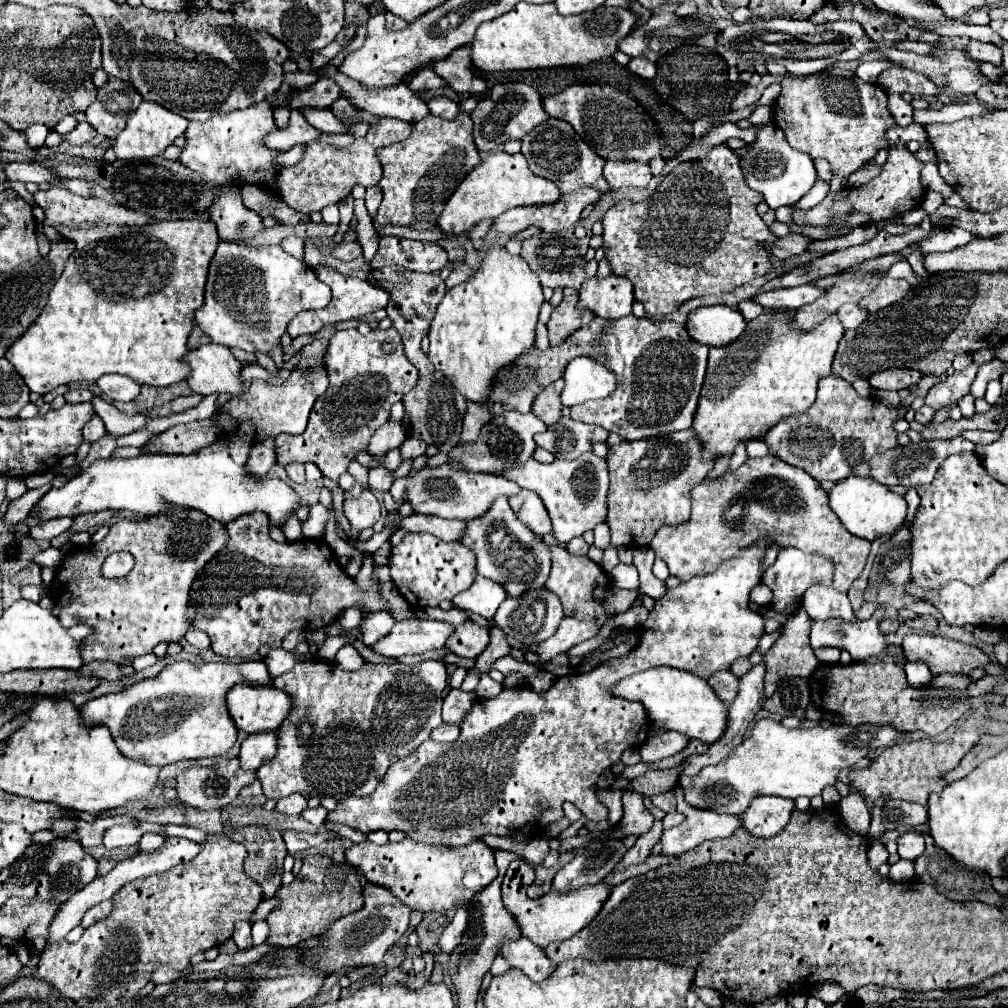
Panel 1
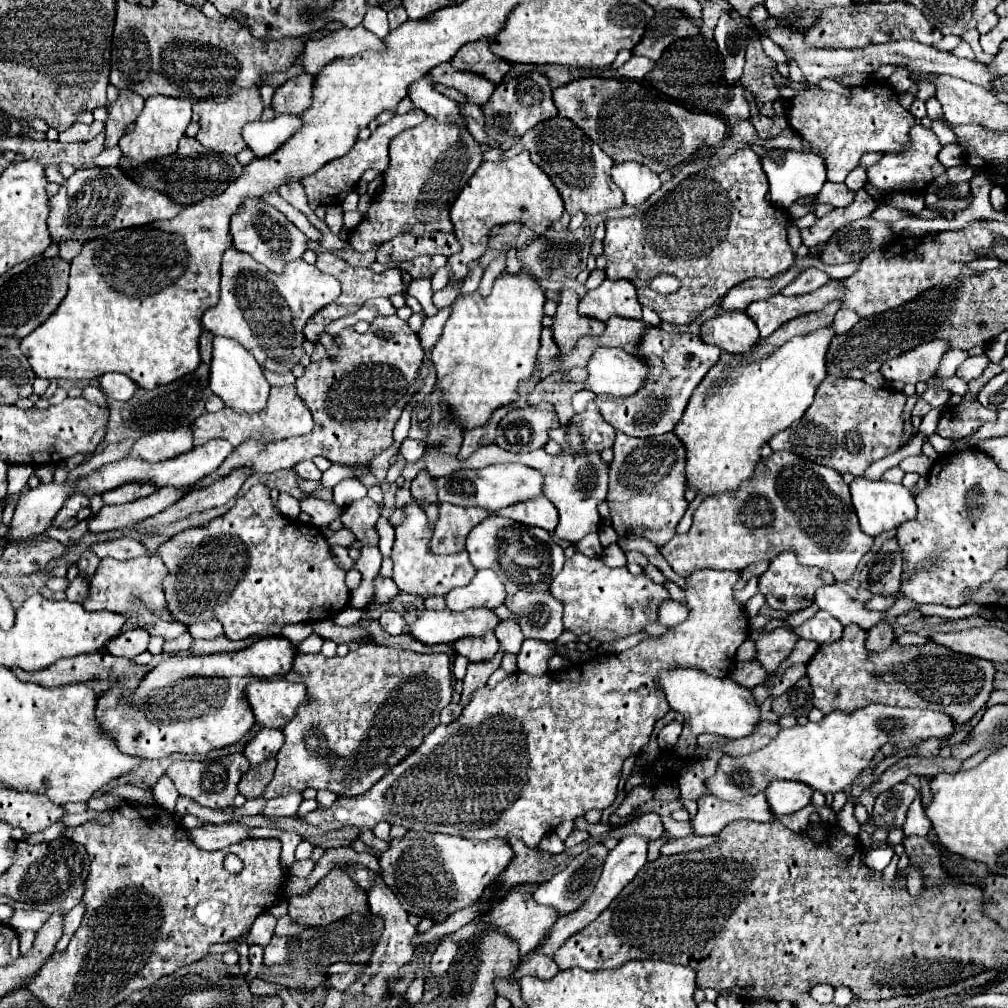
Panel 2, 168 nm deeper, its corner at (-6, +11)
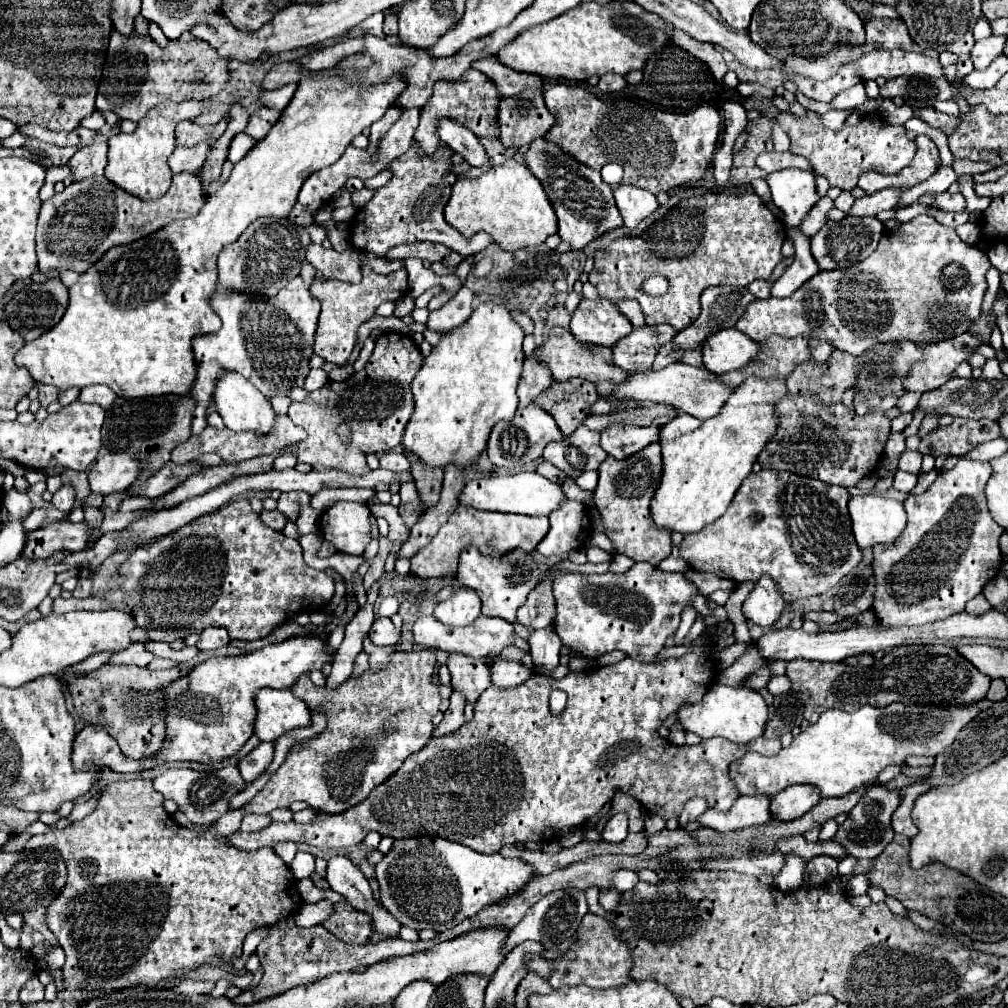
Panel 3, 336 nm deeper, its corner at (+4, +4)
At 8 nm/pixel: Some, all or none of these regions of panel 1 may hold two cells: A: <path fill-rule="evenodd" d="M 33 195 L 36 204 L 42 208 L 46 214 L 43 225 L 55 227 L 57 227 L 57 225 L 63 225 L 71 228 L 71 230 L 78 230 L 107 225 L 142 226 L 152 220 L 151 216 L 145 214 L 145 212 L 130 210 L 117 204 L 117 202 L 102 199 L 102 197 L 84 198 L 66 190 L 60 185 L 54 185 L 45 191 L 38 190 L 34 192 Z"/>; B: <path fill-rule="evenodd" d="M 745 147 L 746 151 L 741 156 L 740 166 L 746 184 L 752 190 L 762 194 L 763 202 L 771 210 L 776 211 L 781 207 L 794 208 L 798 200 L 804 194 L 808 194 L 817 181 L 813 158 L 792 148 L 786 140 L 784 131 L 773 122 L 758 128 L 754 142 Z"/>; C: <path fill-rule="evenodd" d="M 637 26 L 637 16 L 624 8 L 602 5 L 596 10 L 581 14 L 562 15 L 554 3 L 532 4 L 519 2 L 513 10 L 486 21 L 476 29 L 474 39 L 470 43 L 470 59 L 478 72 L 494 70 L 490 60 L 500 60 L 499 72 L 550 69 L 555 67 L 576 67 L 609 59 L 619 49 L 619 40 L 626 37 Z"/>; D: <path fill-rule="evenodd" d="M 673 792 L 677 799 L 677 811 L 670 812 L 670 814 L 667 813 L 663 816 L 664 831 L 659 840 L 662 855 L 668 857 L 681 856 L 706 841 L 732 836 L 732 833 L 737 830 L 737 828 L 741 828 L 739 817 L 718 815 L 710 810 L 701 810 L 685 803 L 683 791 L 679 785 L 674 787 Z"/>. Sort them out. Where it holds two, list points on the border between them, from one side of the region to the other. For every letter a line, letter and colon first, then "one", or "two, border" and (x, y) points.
A: one
B: one
C: one
D: two, border (677, 811), (682, 812), (686, 816), (685, 818), (679, 824), (664, 829)

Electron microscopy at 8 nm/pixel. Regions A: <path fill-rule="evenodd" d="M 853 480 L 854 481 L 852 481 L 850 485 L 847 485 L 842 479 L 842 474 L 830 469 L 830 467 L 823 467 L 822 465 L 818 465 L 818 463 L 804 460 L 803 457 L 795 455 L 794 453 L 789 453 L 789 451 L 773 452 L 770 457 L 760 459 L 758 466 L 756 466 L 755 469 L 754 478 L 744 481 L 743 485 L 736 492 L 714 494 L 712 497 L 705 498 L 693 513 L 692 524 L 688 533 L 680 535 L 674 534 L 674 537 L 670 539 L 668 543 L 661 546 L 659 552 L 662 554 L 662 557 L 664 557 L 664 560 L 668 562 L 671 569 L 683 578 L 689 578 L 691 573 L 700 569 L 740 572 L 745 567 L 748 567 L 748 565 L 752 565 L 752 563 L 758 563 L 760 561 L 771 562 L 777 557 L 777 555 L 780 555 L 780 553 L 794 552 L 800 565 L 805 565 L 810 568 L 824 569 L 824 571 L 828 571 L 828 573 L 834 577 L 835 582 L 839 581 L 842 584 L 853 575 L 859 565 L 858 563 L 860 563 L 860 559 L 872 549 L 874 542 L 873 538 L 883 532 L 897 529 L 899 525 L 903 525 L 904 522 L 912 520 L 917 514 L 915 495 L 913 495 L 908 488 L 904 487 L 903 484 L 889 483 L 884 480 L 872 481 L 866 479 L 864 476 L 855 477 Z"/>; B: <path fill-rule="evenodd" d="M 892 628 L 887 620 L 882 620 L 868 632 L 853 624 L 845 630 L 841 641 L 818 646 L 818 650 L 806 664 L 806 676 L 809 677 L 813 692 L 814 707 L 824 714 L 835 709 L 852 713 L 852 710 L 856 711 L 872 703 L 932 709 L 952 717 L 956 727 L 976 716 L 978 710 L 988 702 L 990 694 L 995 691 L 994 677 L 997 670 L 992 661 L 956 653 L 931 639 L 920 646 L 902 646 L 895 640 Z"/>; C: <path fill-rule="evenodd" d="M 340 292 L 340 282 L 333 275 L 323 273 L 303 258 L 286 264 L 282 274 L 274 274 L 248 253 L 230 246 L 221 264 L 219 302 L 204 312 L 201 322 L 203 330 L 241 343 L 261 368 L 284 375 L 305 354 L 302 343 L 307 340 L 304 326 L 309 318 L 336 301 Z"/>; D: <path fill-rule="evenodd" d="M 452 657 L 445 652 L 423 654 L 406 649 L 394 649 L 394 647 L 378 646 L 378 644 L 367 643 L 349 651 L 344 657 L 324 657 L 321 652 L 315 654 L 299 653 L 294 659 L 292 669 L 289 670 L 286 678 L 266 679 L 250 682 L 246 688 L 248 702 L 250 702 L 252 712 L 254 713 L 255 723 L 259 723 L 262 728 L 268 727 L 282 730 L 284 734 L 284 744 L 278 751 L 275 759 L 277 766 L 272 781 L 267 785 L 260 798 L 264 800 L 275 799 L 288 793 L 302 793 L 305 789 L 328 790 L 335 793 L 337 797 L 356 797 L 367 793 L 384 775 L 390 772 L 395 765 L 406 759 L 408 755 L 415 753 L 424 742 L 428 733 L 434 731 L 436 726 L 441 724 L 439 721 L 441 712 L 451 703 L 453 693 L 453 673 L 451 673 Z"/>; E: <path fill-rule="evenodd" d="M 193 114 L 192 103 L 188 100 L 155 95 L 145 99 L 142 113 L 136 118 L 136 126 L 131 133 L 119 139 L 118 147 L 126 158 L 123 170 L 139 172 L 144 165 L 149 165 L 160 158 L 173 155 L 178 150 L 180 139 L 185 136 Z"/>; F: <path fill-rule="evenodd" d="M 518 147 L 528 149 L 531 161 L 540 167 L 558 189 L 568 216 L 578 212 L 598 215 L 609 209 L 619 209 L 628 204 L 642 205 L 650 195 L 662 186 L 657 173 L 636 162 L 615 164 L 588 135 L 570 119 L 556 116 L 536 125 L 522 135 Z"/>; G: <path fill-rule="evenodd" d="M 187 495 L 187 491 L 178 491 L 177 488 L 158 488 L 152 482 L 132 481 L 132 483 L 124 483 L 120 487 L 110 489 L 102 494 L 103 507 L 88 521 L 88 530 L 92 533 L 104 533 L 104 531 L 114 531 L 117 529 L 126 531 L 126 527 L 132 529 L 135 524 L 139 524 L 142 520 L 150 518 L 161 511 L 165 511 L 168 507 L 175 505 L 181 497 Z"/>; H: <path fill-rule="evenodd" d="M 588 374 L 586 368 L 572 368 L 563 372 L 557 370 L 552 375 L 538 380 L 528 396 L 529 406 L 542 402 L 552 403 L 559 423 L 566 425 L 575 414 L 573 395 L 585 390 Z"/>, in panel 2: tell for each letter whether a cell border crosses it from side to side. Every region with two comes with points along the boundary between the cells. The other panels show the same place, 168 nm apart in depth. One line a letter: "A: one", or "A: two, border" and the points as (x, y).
A: two, border (849, 485), (850, 499), (859, 526), (873, 537)
B: two, border (867, 632), (864, 643), (872, 652), (884, 650), (895, 640)
C: one
D: two, border (284, 678), (300, 682), (306, 689), (308, 699), (296, 710), (283, 729)
E: one
F: two, border (615, 164), (610, 170), (611, 180), (620, 190), (625, 203)
G: two, border (158, 490), (128, 502), (104, 504)
H: one

